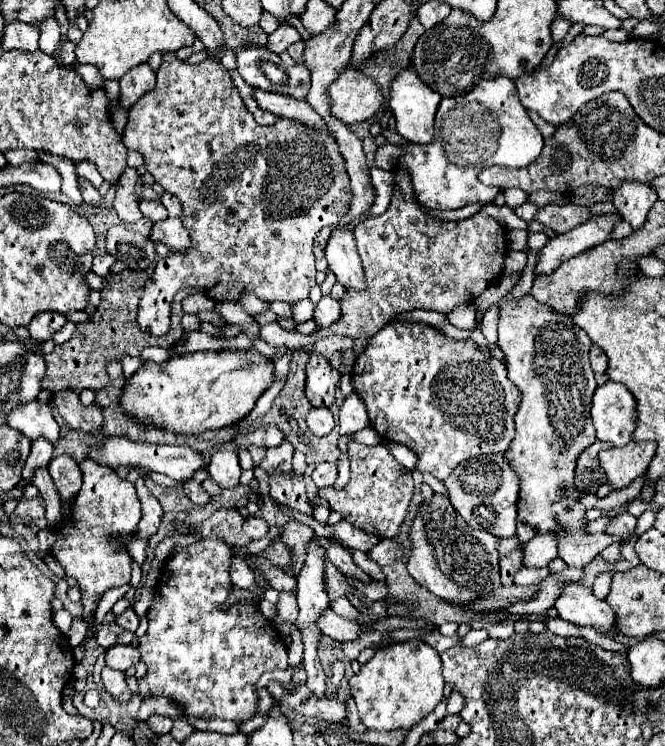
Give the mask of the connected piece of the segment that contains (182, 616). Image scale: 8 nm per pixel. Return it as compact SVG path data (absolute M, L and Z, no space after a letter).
M212 536L212 538L206 538L206 540L200 540L188 548L180 548L176 546L176 554L172 558L168 558L164 562L164 568L160 572L160 578L158 578L158 586L156 586L156 598L148 610L148 632L140 638L140 644L138 644L138 650L142 654L142 662L146 664L146 676L142 676L138 680L138 688L140 688L140 696L144 700L148 698L158 698L158 696L164 696L164 698L172 698L174 702L178 702L184 710L186 716L190 718L200 718L200 720L212 720L212 718L224 718L224 720L234 720L236 724L242 724L250 718L256 716L258 712L258 690L256 690L256 684L260 680L260 676L266 672L266 670L274 670L274 668L280 668L280 670L286 670L288 668L288 654L286 654L286 646L284 642L280 640L280 636L272 634L276 632L272 628L272 624L262 616L260 608L254 606L254 604L232 604L228 610L222 610L220 606L224 604L224 600L228 598L228 590L230 590L230 574L228 574L228 568L230 568L230 556L232 556L232 550L230 546L226 544L224 538L218 538L218 536Z

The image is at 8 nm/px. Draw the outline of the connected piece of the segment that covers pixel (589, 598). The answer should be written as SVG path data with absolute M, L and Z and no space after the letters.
M566 582L554 604L558 616L578 624L592 626L598 632L614 632L614 612L604 600L598 600L594 592L578 582Z

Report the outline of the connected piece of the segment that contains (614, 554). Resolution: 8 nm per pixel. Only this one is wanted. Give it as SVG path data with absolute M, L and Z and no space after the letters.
M616 542L616 544L610 544L604 552L602 552L602 558L610 564L616 564L620 560L620 548L622 548L622 542Z

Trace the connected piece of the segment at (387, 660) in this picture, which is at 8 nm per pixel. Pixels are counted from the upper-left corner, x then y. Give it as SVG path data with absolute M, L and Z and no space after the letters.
M422 640L394 642L380 648L362 666L362 670L350 678L348 684L358 706L360 720L368 726L368 730L412 728L442 700L442 662L438 652Z

